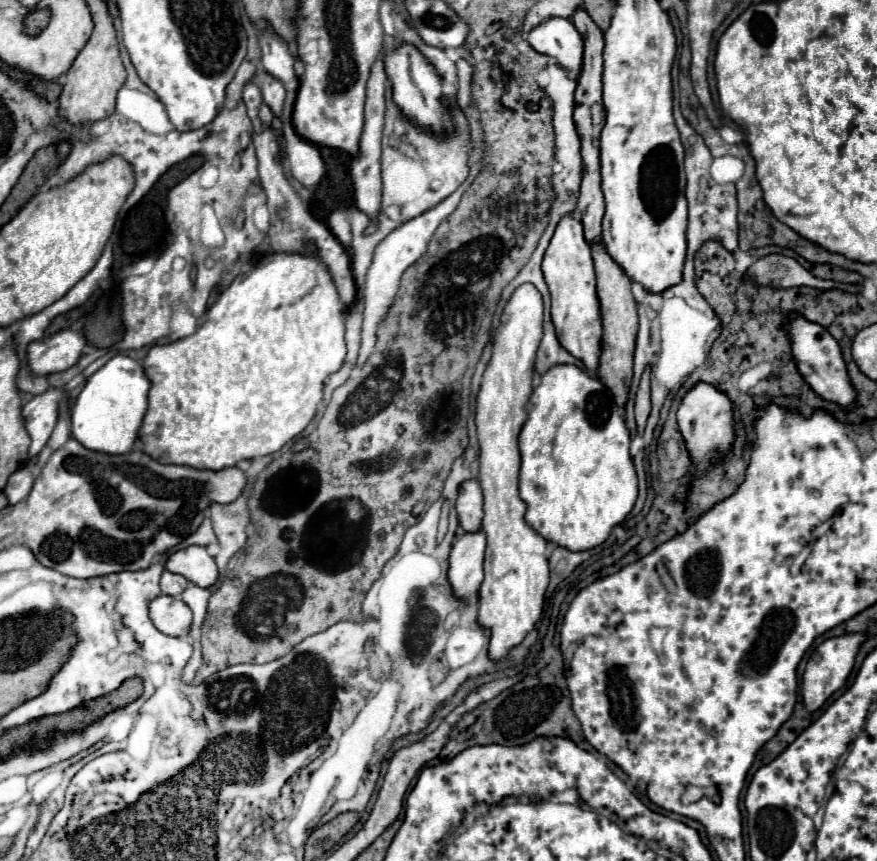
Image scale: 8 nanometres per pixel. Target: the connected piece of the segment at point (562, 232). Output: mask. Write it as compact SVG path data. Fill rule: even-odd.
M566 216L556 226L550 246L544 254L542 272L552 296L552 324L556 328L558 342L574 358L582 360L586 370L596 376L598 370L598 338L602 338L602 322L598 322L598 296L596 296L596 276L592 266L590 244L584 240L582 224Z

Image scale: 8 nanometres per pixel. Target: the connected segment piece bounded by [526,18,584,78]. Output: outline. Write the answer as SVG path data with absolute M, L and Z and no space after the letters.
M548 18L526 34L526 40L540 54L552 56L564 66L570 76L578 76L582 68L584 40L572 20L568 18Z

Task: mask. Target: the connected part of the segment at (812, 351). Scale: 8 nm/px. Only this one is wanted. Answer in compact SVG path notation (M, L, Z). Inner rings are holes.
M794 316L790 324L786 326L790 338L792 338L792 354L796 358L796 366L804 380L810 384L810 388L824 400L836 402L844 410L852 410L856 406L856 390L850 386L850 376L846 372L846 364L840 354L838 342L828 334L826 328L804 320L802 316Z

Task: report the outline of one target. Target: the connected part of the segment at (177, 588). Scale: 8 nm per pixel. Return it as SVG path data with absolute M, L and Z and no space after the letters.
M164 572L162 574L162 580L160 580L160 588L164 594L168 596L178 596L182 594L182 590L186 590L188 586L188 580L184 576L178 576L178 574L172 574L172 572Z

